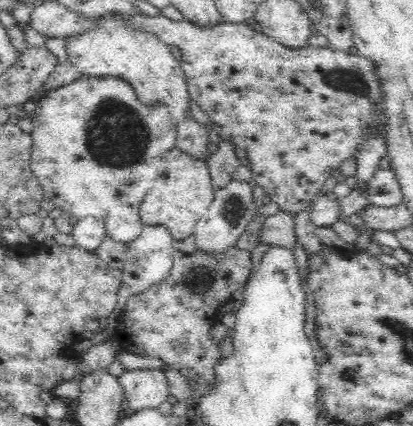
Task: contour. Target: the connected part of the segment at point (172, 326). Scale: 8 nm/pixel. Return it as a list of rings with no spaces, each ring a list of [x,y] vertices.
[[[230,246],[226,252],[220,252],[220,254],[206,254],[201,250],[196,250],[196,252],[186,254],[185,252],[178,252],[175,250],[173,254],[172,270],[170,270],[170,274],[168,274],[168,278],[166,278],[165,282],[152,286],[149,290],[143,291],[142,293],[134,294],[126,302],[123,310],[117,313],[117,327],[114,338],[119,342],[119,347],[122,351],[131,352],[132,354],[139,354],[140,356],[146,356],[146,358],[160,358],[160,360],[166,362],[166,364],[170,367],[179,370],[188,380],[196,381],[202,388],[207,387],[208,384],[215,379],[215,364],[221,357],[218,344],[214,343],[214,341],[210,339],[210,328],[220,322],[220,316],[217,313],[219,308],[229,307],[232,302],[234,292],[245,286],[250,274],[250,266],[252,266],[250,251],[240,249],[236,246]]]

